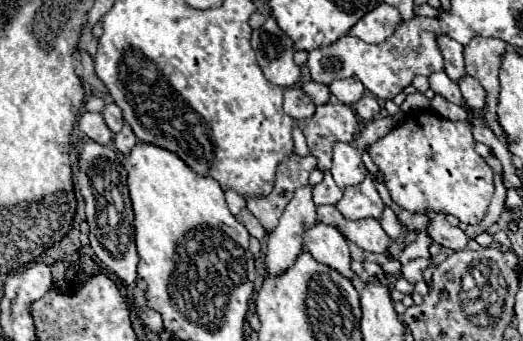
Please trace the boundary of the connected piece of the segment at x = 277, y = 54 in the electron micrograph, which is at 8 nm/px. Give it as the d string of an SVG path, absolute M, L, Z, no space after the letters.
M272 17L264 27L252 31L252 47L264 77L278 87L294 87L300 83L300 67L294 63L294 43L286 37Z

